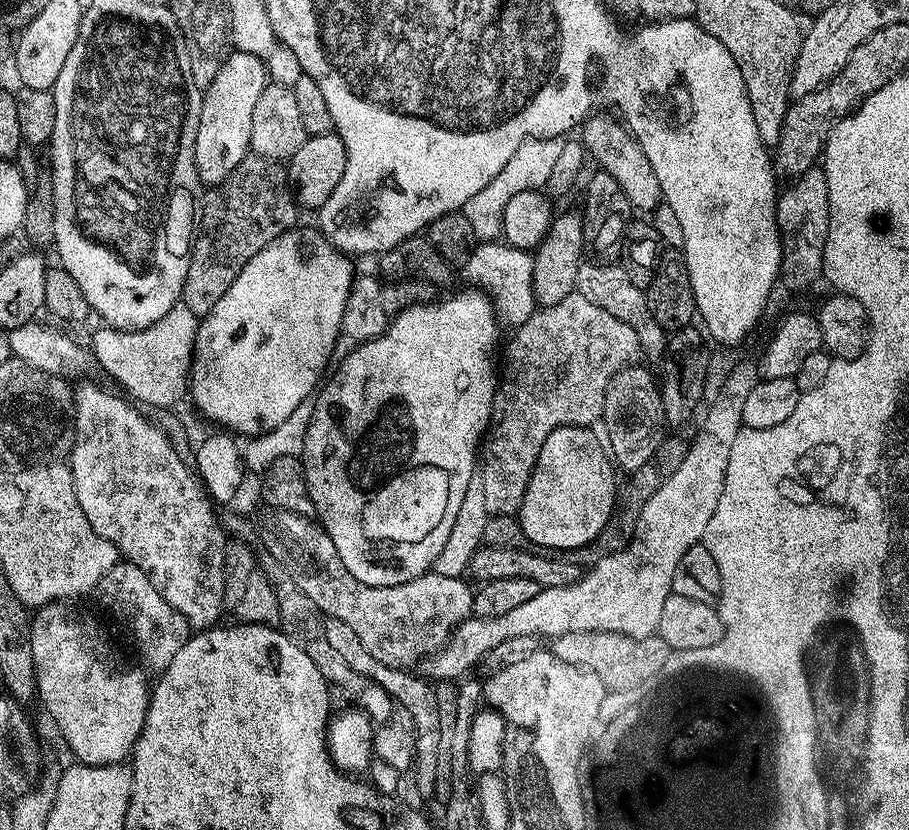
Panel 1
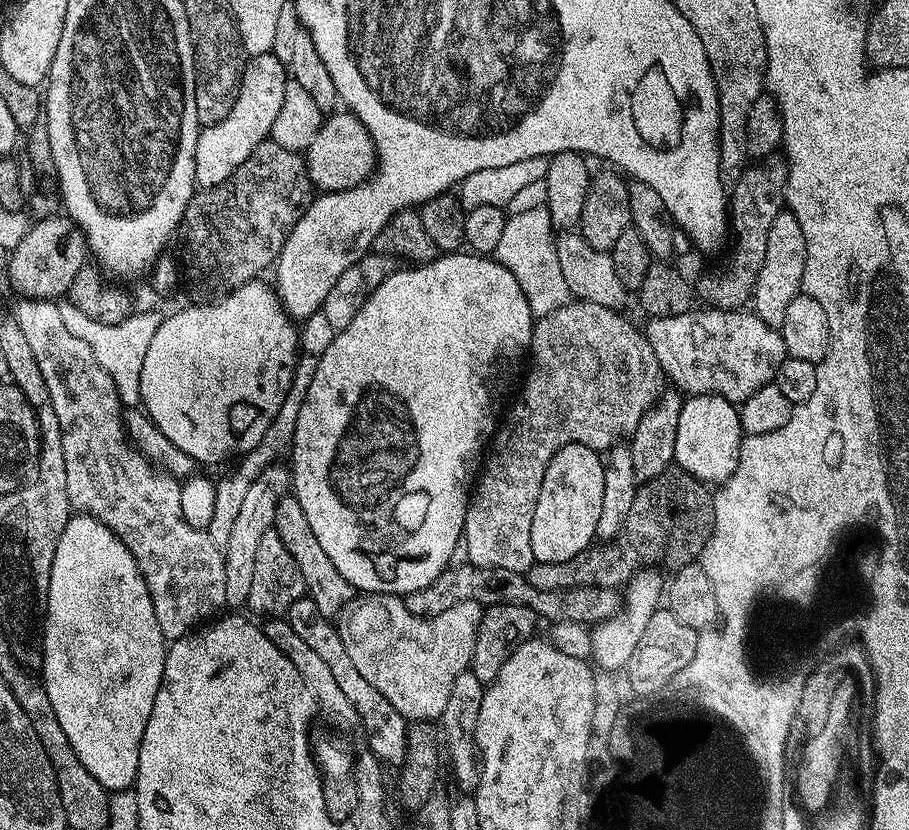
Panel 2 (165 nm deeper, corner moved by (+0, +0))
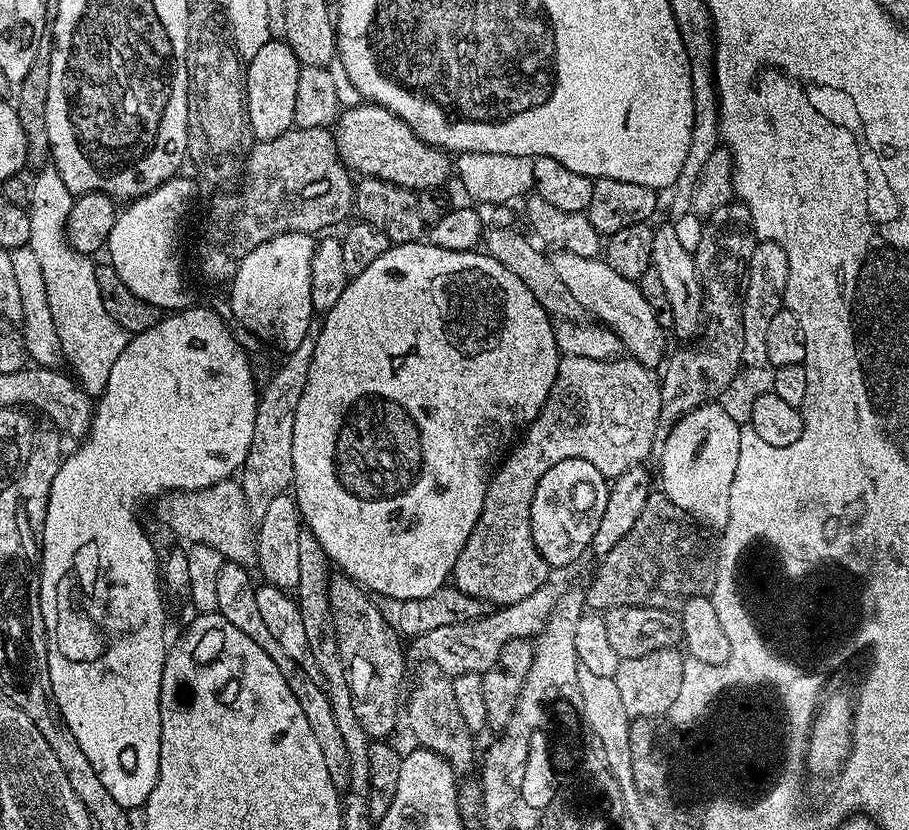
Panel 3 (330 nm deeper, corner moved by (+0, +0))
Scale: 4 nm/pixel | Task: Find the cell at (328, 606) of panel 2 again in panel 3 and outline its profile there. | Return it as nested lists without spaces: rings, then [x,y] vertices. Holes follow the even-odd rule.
[[[343,574],[333,575],[328,581],[328,598],[330,600],[330,618],[334,622],[334,634],[338,638],[340,656],[344,660],[344,672],[348,676],[348,685],[352,695],[354,714],[362,726],[362,730],[373,741],[380,742],[396,728],[396,715],[402,712],[402,696],[400,700],[400,683],[404,680],[404,648],[402,638],[390,626],[386,626],[386,618],[378,614],[375,599],[355,580]]]

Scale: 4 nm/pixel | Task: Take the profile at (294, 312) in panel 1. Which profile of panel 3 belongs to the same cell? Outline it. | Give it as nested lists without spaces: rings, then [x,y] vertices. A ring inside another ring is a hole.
[[[189,306],[183,310],[173,311],[157,319],[156,325],[145,332],[137,332],[128,341],[126,350],[118,356],[118,362],[110,370],[110,378],[106,382],[94,404],[92,425],[87,436],[79,441],[80,449],[76,453],[65,455],[60,463],[58,474],[54,474],[54,486],[50,486],[50,498],[46,506],[46,522],[42,537],[40,554],[40,605],[44,629],[48,635],[48,665],[50,666],[50,682],[54,686],[54,698],[60,707],[62,718],[66,718],[66,726],[74,738],[78,738],[78,746],[82,746],[86,758],[90,758],[90,766],[98,773],[102,786],[118,802],[118,806],[126,809],[143,808],[150,798],[150,790],[158,782],[158,766],[160,765],[160,691],[162,690],[162,670],[164,660],[168,656],[170,640],[164,637],[164,596],[160,561],[156,559],[156,548],[152,545],[152,537],[142,525],[136,521],[136,503],[148,500],[151,496],[163,497],[173,492],[193,492],[206,486],[214,486],[214,482],[235,477],[246,462],[250,442],[253,441],[258,384],[252,377],[252,368],[248,365],[248,356],[244,348],[232,337],[230,329],[216,312],[208,308]]]

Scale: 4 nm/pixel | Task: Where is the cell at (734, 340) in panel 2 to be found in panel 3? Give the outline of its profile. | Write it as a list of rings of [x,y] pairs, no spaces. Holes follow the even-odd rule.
[[[560,250],[550,261],[554,274],[558,274],[566,290],[574,294],[578,306],[582,306],[589,317],[595,318],[616,332],[621,345],[642,367],[656,370],[665,363],[664,332],[660,329],[659,318],[656,317],[659,316],[657,309],[651,308],[646,298],[642,298],[642,290],[637,281],[622,278],[622,274],[610,270],[610,266],[602,258],[578,256]]]

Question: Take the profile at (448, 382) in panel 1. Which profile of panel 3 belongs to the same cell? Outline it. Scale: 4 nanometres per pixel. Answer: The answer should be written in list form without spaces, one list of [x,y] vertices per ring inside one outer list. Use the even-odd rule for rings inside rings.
[[[427,242],[389,246],[382,258],[374,258],[362,274],[349,279],[342,290],[342,298],[338,298],[330,311],[323,313],[321,320],[324,321],[318,324],[317,345],[294,421],[294,499],[300,507],[303,527],[309,528],[314,538],[322,542],[322,550],[326,550],[329,561],[369,593],[424,600],[449,583],[458,554],[462,554],[462,546],[466,546],[466,538],[470,538],[470,530],[474,530],[482,514],[482,502],[486,498],[494,462],[499,461],[513,447],[518,434],[538,418],[550,394],[550,386],[554,386],[562,359],[554,338],[554,321],[546,310],[542,310],[538,298],[526,290],[522,278],[510,274],[502,262],[487,252],[442,250],[442,246]]]

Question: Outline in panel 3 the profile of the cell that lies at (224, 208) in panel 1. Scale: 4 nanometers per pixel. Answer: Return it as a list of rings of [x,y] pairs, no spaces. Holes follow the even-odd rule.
[[[295,126],[287,128],[282,134],[278,134],[278,138],[270,138],[269,140],[261,140],[253,143],[252,148],[248,152],[248,161],[244,163],[242,179],[239,181],[240,189],[232,192],[229,196],[220,196],[212,204],[212,213],[208,216],[208,229],[204,232],[204,245],[200,248],[200,268],[204,271],[204,276],[208,280],[213,280],[216,284],[227,285],[232,277],[236,275],[236,268],[246,258],[246,254],[250,254],[250,250],[254,250],[258,246],[262,246],[262,242],[270,242],[270,238],[281,236],[287,232],[306,232],[309,234],[323,233],[325,230],[332,230],[335,224],[340,224],[349,215],[354,212],[354,176],[345,168],[339,156],[336,155],[336,138],[329,129],[326,128],[297,128]]]

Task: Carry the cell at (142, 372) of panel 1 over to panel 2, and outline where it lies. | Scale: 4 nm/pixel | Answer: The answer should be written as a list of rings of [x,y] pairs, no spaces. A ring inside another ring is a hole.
[[[64,302],[60,304],[62,322],[70,329],[70,334],[82,338],[90,350],[94,350],[94,358],[98,358],[98,366],[110,374],[114,386],[121,398],[139,397],[140,375],[142,374],[142,360],[146,358],[146,350],[150,347],[150,341],[154,339],[154,333],[158,330],[162,316],[156,312],[133,311],[122,322],[114,326],[102,326],[102,322],[94,322],[94,318],[86,318],[78,306]]]

